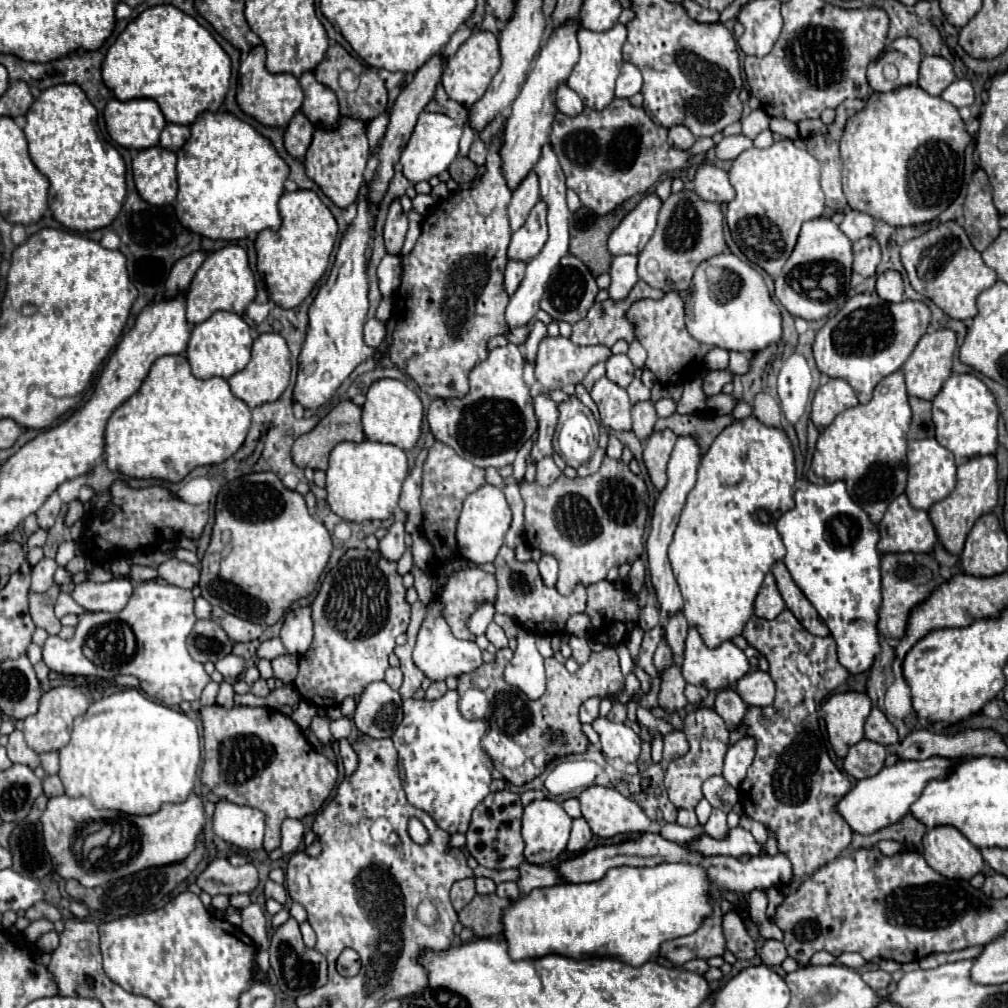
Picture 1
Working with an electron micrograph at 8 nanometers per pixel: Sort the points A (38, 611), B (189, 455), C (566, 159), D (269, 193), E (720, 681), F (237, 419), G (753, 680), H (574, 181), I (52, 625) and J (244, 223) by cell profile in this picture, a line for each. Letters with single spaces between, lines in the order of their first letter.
A I
B F
C H
D J
E
G

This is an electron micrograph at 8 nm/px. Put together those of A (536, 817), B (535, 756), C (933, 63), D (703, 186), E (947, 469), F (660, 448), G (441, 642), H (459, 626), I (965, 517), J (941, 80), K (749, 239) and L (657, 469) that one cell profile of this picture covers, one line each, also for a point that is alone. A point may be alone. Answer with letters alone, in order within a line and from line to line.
A
B
C J
D
E
F L
G
H
I
K

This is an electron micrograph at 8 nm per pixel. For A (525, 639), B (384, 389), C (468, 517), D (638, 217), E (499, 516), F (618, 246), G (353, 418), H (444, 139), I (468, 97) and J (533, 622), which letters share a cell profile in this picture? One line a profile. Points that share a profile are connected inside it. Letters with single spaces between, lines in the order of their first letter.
A
B
C E
D F
G
H
I
J

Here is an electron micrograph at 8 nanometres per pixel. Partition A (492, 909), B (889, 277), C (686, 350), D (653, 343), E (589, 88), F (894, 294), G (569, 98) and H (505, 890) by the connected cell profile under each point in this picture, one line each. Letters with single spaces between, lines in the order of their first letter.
A
B F
C D
E
G
H

